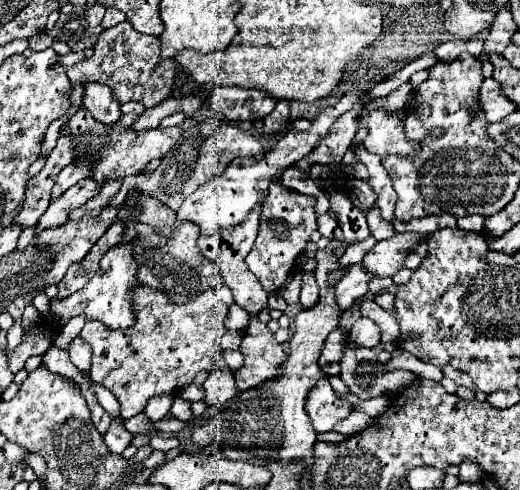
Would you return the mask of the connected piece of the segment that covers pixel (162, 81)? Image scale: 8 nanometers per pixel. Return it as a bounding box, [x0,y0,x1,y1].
[68,21,176,109]

